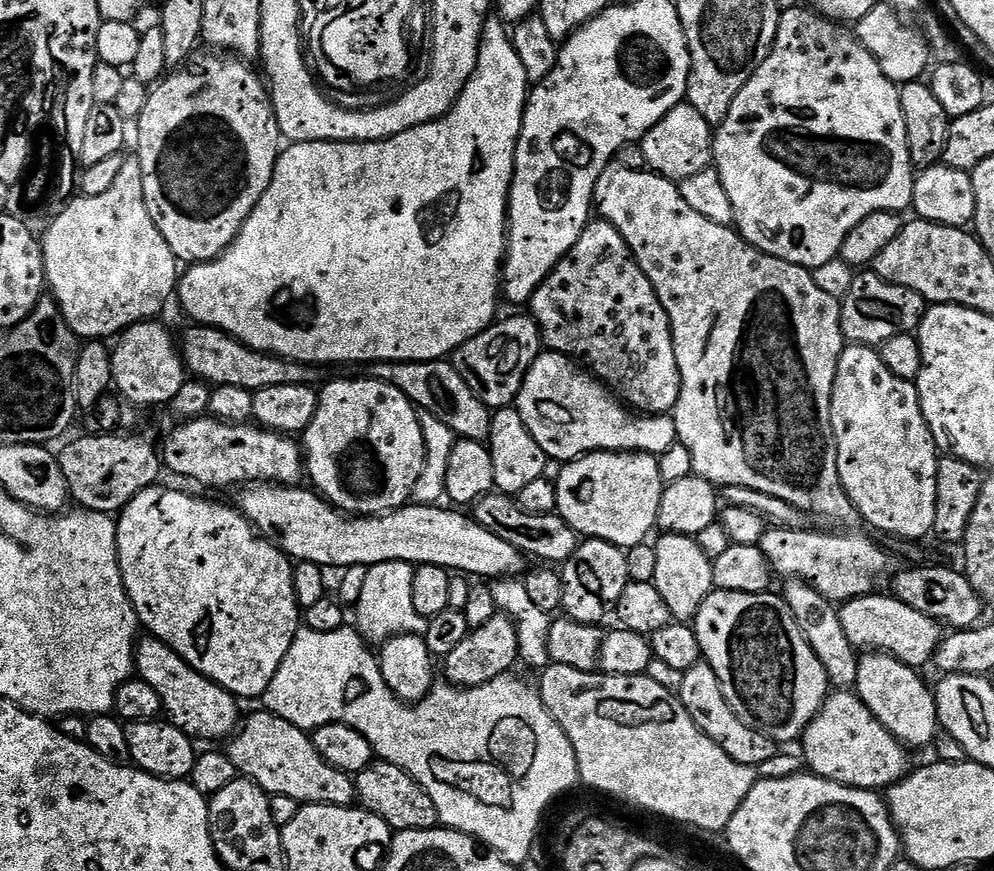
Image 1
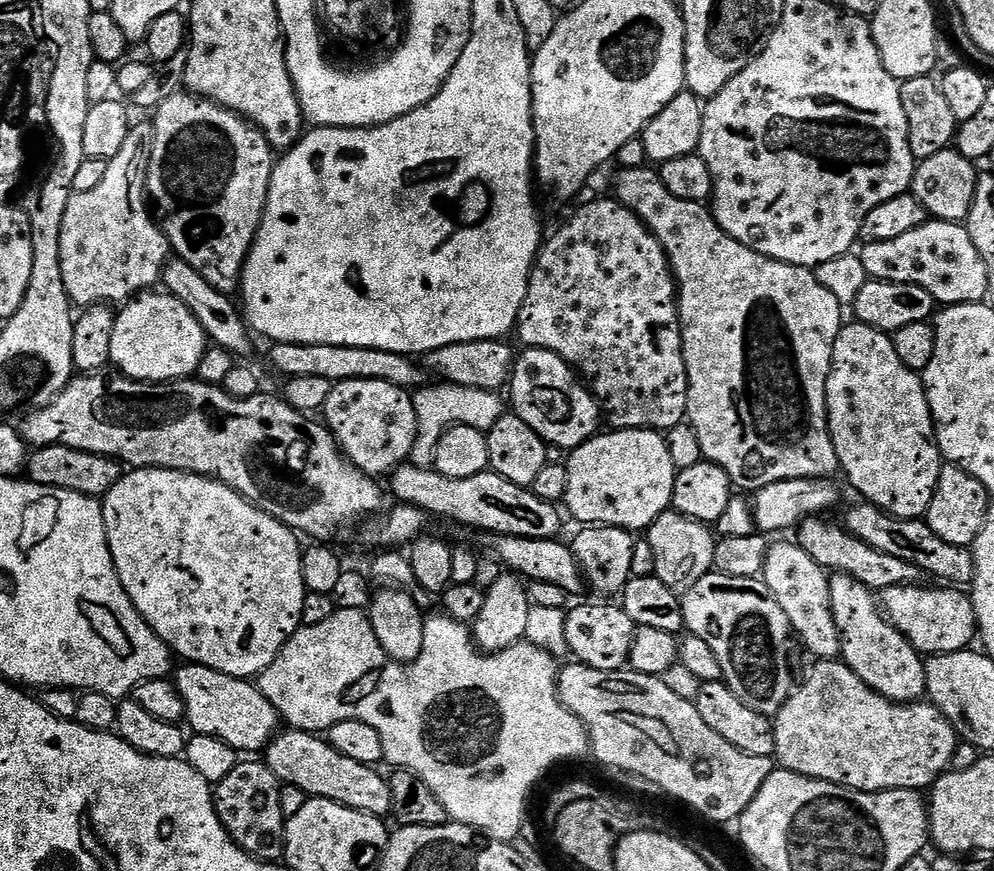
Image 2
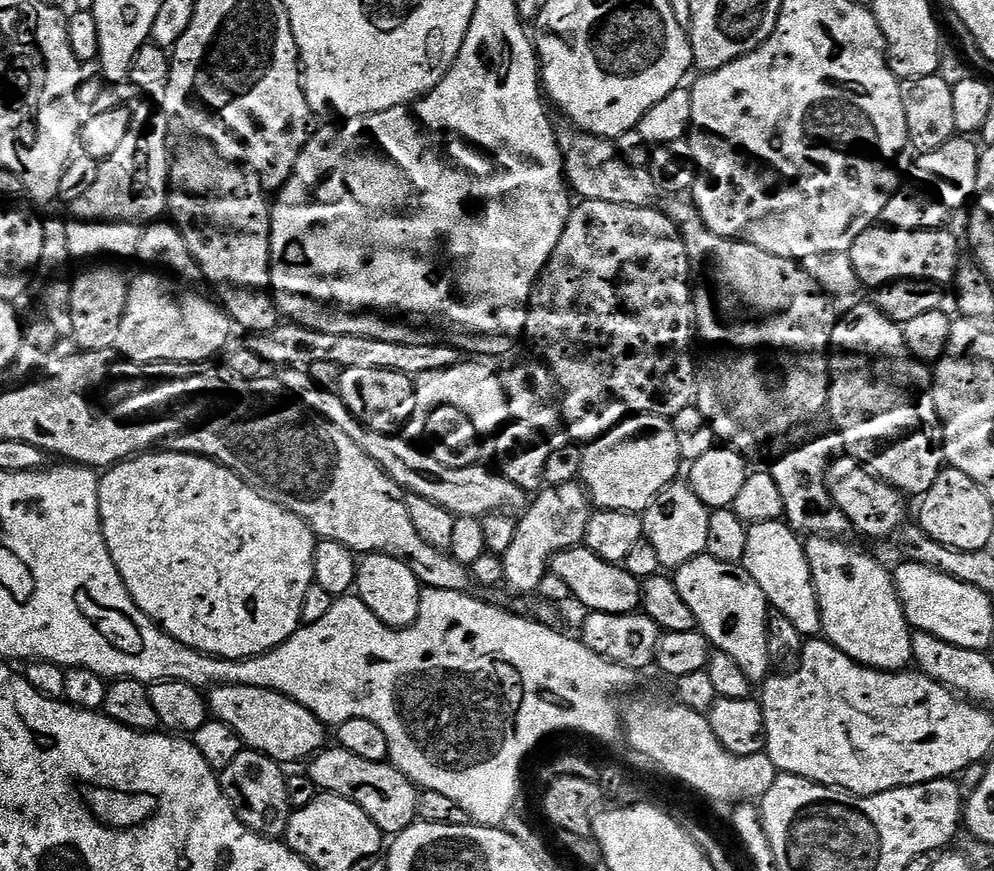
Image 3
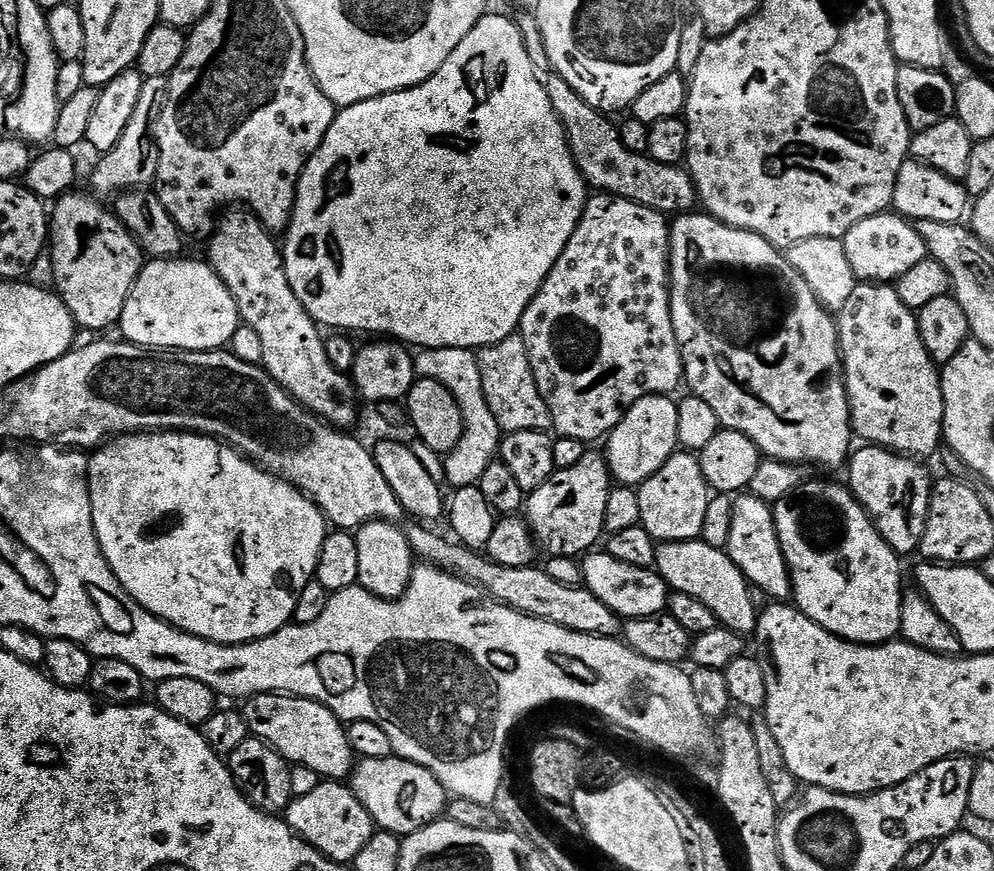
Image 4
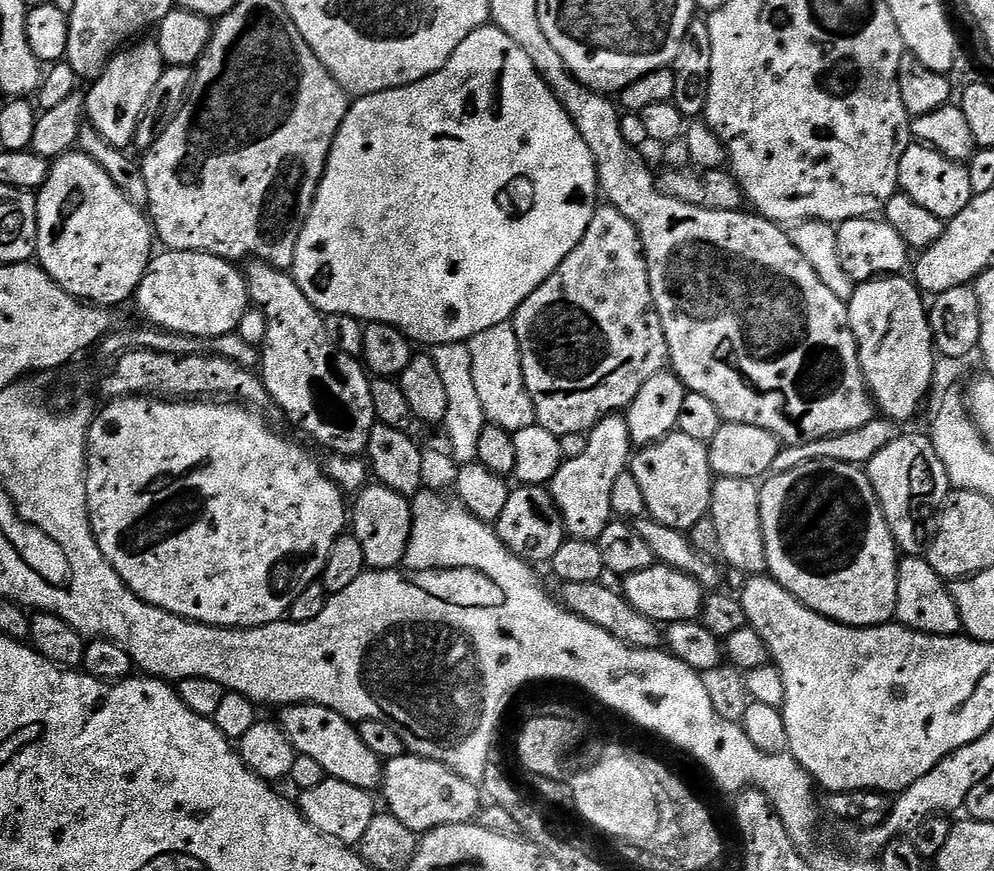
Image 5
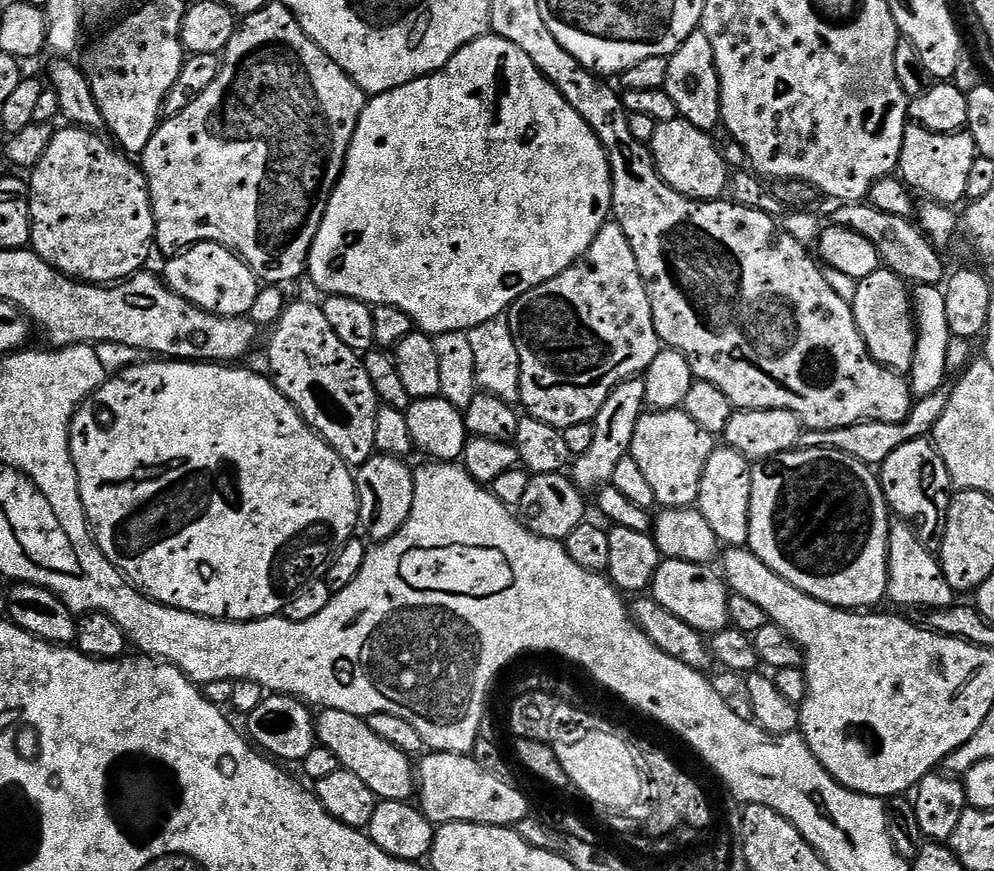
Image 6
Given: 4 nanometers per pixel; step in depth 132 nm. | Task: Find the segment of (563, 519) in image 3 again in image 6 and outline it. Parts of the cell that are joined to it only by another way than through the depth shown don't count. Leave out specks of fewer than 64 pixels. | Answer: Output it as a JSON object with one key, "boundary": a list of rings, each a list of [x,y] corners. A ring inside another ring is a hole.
{"boundary":[[[643,379],[624,380],[612,391],[610,398],[606,398],[602,410],[598,410],[596,419],[592,421],[594,443],[591,444],[590,450],[586,450],[586,454],[575,457],[570,468],[572,481],[581,492],[592,494],[611,485],[612,475],[614,469],[618,467],[618,462],[622,462],[622,458],[631,453],[634,426],[638,426],[638,418],[646,411],[645,394],[646,386]]]}

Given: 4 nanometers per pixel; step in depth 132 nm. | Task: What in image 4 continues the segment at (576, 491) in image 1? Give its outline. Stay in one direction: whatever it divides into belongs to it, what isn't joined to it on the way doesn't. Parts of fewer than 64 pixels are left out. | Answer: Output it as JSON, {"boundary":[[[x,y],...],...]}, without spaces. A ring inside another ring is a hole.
{"boundary":[[[644,396],[624,415],[622,422],[606,437],[606,459],[613,481],[620,486],[646,482],[680,448],[678,442],[678,403],[672,396]]]}

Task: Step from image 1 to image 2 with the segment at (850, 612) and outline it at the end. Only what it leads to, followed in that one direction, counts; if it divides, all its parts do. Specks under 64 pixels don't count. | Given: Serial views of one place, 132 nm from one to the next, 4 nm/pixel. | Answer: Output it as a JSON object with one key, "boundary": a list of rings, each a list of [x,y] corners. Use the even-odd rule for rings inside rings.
{"boundary":[[[899,584],[893,588],[885,588],[882,592],[882,611],[888,621],[915,646],[921,654],[938,652],[962,652],[969,647],[971,640],[977,639],[976,615],[971,595],[962,593],[952,586],[936,586],[940,588],[924,588],[920,584]]]}

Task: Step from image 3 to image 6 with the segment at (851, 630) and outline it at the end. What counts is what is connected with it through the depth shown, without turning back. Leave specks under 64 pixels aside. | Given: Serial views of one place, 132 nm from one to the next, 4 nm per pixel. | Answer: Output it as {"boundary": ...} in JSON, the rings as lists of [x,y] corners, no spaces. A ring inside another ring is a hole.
{"boundary":[[[799,446],[790,452],[783,452],[765,460],[757,460],[752,464],[752,489],[750,490],[750,534],[747,547],[770,570],[777,572],[786,582],[798,586],[806,594],[818,598],[835,608],[849,610],[872,610],[875,604],[885,603],[888,595],[888,533],[890,531],[890,509],[884,492],[880,488],[880,477],[869,465],[858,462],[858,458],[850,458],[850,454],[842,454],[838,450],[806,450]]]}

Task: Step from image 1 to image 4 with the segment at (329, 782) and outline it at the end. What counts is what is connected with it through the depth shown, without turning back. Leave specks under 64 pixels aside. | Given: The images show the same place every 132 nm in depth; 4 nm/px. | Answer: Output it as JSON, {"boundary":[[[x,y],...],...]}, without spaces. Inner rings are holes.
{"boundary":[[[401,756],[360,760],[350,777],[352,793],[366,806],[373,825],[381,832],[393,832],[401,838],[433,824],[445,815],[450,794],[426,766],[403,760]]]}

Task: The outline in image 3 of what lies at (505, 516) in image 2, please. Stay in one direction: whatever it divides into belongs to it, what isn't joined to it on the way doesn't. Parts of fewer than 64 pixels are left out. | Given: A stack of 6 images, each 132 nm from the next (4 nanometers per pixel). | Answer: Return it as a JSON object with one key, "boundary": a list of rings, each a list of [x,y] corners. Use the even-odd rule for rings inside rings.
{"boundary":[[[282,368],[277,371],[276,379],[293,397],[300,401],[309,411],[334,423],[342,434],[348,435],[357,443],[358,450],[378,465],[392,481],[413,496],[426,498],[438,506],[451,512],[453,516],[475,516],[477,518],[495,512],[509,514],[523,513],[530,503],[529,493],[522,491],[514,482],[510,482],[499,471],[491,467],[480,468],[479,463],[468,468],[442,466],[437,459],[427,451],[412,446],[411,441],[398,434],[370,430],[356,416],[354,416],[339,393],[326,391],[318,387],[310,378],[307,369]]]}

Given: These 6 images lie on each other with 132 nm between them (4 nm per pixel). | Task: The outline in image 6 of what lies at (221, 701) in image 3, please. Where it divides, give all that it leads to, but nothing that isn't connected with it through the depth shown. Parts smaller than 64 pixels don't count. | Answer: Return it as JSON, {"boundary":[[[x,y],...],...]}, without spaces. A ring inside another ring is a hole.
{"boundary":[[[325,708],[316,716],[316,738],[319,744],[326,746],[326,750],[335,754],[341,768],[350,770],[350,774],[355,774],[363,784],[370,786],[370,790],[374,790],[377,801],[413,799],[418,788],[413,757],[386,742],[386,738],[374,734],[365,717],[346,714],[346,710]]]}

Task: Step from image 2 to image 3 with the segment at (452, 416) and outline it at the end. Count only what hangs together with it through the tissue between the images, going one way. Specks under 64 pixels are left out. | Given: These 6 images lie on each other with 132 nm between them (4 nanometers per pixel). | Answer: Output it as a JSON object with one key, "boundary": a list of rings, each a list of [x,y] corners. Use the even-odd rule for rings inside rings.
{"boundary":[[[464,358],[459,364],[442,370],[426,370],[426,374],[418,374],[414,378],[414,414],[404,423],[403,435],[408,438],[424,436],[426,418],[438,410],[438,406],[454,406],[454,410],[462,410],[470,422],[474,422],[477,434],[495,434],[509,423],[509,403],[506,390],[503,389],[501,373],[492,369],[491,363],[480,358]]]}

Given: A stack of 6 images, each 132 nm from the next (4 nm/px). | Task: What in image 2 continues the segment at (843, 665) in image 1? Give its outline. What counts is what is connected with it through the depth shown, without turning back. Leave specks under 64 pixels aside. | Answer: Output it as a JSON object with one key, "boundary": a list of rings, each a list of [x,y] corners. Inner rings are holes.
{"boundary":[[[780,538],[777,542],[769,543],[768,553],[766,554],[766,562],[764,563],[764,571],[762,579],[764,585],[770,590],[770,594],[774,594],[774,602],[778,602],[778,606],[782,606],[782,610],[786,613],[786,618],[790,622],[795,639],[804,643],[804,648],[810,655],[816,656],[817,661],[834,660],[840,656],[840,635],[838,634],[838,626],[834,622],[834,610],[832,609],[832,599],[830,598],[830,576],[822,567],[818,566],[818,562],[814,562],[814,558],[810,558],[810,554],[806,554],[806,550],[800,548],[799,543],[792,544],[788,538]]]}

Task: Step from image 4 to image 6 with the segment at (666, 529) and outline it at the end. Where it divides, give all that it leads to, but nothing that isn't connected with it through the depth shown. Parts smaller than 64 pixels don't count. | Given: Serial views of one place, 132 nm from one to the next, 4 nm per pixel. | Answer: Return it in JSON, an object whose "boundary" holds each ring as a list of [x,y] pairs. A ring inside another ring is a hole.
{"boundary":[[[683,407],[671,408],[670,410],[645,411],[644,415],[638,418],[638,426],[634,426],[634,438],[632,439],[632,450],[630,455],[634,462],[638,462],[642,474],[654,490],[654,498],[661,509],[665,508],[690,508],[700,499],[702,490],[702,470],[706,470],[706,458],[717,448],[717,441],[690,414],[684,412]]]}

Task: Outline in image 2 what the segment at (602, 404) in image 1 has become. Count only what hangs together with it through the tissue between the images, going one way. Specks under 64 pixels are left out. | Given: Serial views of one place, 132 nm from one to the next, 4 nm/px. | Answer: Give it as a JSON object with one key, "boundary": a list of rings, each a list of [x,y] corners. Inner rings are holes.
{"boundary":[[[525,347],[523,351],[521,356],[519,353],[515,357],[510,377],[511,411],[520,416],[522,422],[526,422],[526,426],[530,426],[530,430],[538,433],[545,444],[553,449],[571,450],[597,435],[599,428],[596,427],[600,420],[602,424],[600,405],[587,383],[578,379],[572,365],[544,348]]]}

